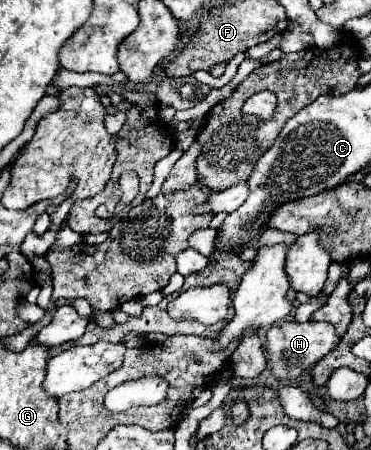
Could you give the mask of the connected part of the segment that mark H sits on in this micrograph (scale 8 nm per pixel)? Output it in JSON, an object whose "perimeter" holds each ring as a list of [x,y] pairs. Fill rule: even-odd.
{"perimeter":[[[306,321],[306,323],[284,323],[276,325],[266,335],[266,349],[272,363],[272,375],[278,379],[294,379],[300,373],[308,371],[318,363],[322,357],[326,357],[338,343],[336,329],[330,323],[318,323],[318,321]]]}

